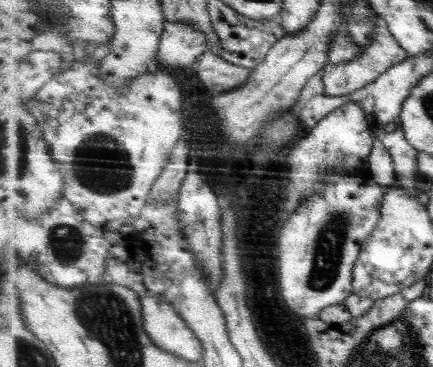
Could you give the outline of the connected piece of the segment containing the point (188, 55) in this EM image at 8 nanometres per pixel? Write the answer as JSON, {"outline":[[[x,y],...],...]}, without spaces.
{"outline":[[[167,22],[157,62],[166,69],[178,71],[194,65],[208,51],[208,37],[201,30],[189,24]]]}

